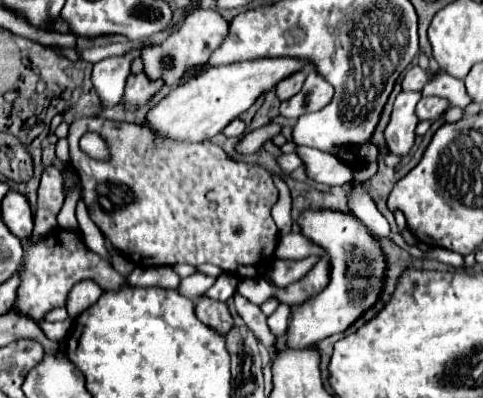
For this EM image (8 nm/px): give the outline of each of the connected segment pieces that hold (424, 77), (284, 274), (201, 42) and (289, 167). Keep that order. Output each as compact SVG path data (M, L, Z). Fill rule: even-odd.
M412 67L412 69L408 69L408 73L406 73L406 77L404 77L404 81L402 81L402 89L404 91L422 91L422 87L426 85L426 83L430 83L432 81L432 77L434 77L436 73L432 71L424 71L422 67Z
M310 255L310 257L302 259L302 261L274 261L270 265L270 271L266 271L266 277L276 287L284 287L284 285L294 283L300 277L304 277L318 261L320 261L318 255Z
M198 9L194 11L186 23L182 25L182 29L178 33L174 33L172 37L168 37L162 45L158 47L148 47L148 49L142 49L140 55L142 55L142 61L144 61L144 71L146 75L150 75L150 79L162 79L168 87L176 87L182 83L182 75L186 73L186 67L198 67L198 65L204 65L212 51L216 47L220 47L220 43L224 41L224 37L228 35L228 21L218 13L218 11L206 11L206 9ZM164 55L170 55L174 59L174 67L172 69L164 69L160 59Z
M288 153L288 155L280 155L278 157L278 165L280 165L284 175L290 175L294 169L298 169L302 165L302 161L298 159L296 153Z

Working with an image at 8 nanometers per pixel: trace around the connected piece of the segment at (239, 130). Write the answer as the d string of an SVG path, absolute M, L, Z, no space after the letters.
M236 117L234 121L230 121L226 127L224 127L224 135L226 137L238 137L238 135L242 135L244 133L244 129L246 129L246 125L244 125L244 121L240 119L240 117Z

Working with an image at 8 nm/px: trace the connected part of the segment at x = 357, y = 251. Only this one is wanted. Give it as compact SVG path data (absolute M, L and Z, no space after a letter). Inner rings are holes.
M304 211L298 217L298 225L306 227L300 229L302 235L306 235L310 241L314 241L318 247L326 251L326 259L330 263L330 281L318 295L310 297L308 301L294 305L290 315L290 325L286 331L286 347L290 349L308 349L310 345L316 345L318 341L346 331L356 319L364 315L366 309L374 307L380 299L380 293L384 289L386 279L386 255L378 243L378 237L370 233L370 229L364 225L364 229L350 229L346 235L318 235L318 213L316 211Z

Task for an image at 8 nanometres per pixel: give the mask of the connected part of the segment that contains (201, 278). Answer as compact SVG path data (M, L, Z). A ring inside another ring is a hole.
M194 273L186 279L182 279L180 283L180 293L188 299L194 299L196 295L202 295L206 289L212 287L212 283L216 281L216 277L208 277L208 275L202 275L202 273Z

